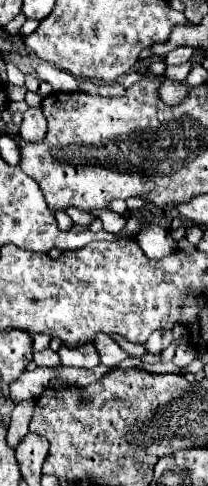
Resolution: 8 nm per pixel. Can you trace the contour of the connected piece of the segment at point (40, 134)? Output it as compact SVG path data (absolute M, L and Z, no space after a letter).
M29 108L23 114L23 122L19 126L19 136L25 142L39 142L47 134L47 122L41 108Z

